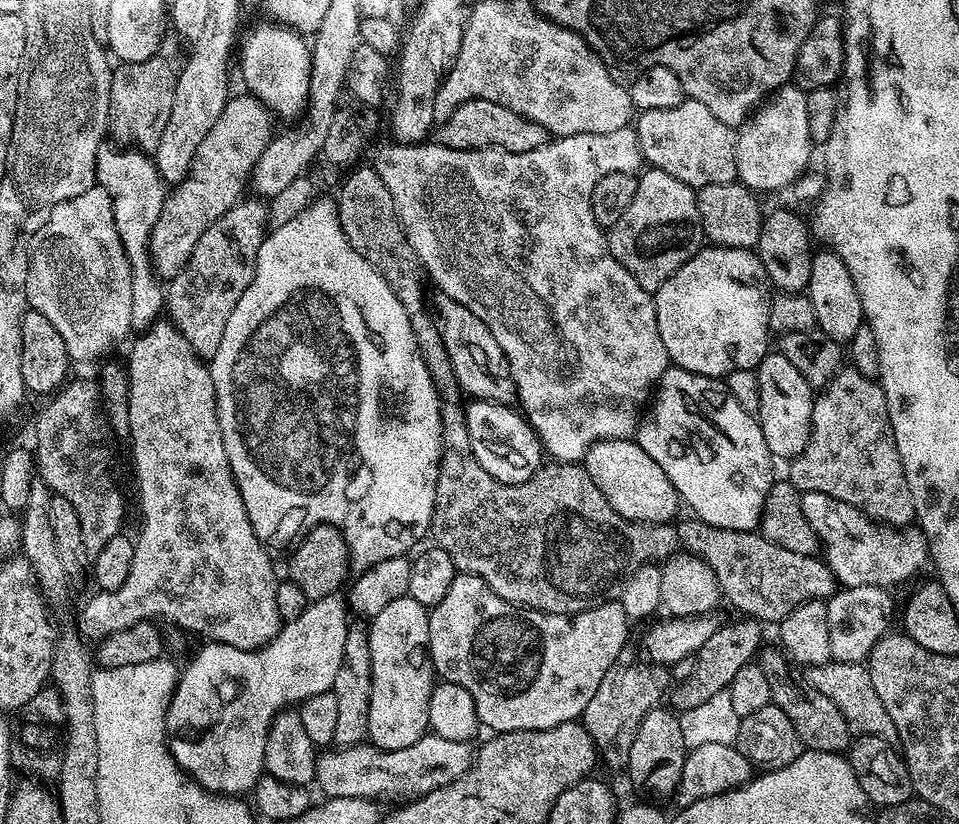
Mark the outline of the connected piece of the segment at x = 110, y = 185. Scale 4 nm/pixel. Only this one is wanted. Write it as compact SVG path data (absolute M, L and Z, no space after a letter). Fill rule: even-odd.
M116 142L101 144L96 159L96 182L112 199L114 226L118 226L118 238L122 238L126 262L130 262L130 322L133 329L143 330L166 308L166 292L152 267L150 254L150 234L154 230L154 222L158 222L158 214L162 214L166 185L156 168L155 159L149 153Z

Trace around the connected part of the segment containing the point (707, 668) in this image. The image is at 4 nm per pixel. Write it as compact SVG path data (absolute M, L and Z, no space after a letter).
M740 618L737 624L725 623L714 634L710 634L710 639L696 653L696 665L694 674L690 678L679 681L676 693L673 691L671 707L676 710L702 706L702 702L714 698L714 694L728 691L728 687L734 682L734 677L742 666L753 663L761 651L760 644L761 625L751 618Z

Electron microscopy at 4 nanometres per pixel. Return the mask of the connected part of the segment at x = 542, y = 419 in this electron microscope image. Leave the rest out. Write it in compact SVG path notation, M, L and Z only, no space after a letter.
M632 126L613 130L611 134L574 134L552 138L538 150L526 150L522 154L504 152L501 148L454 150L435 142L419 144L388 142L374 161L376 173L382 178L382 182L386 182L390 198L394 198L394 210L398 214L402 230L410 246L414 246L431 283L433 280L439 291L454 298L454 302L462 302L466 310L478 314L478 318L482 318L482 322L490 326L490 334L498 338L498 346L502 346L502 354L506 354L506 362L514 378L519 411L528 425L536 431L541 449L547 455L549 452L552 455L549 457L561 464L583 461L589 446L600 440L626 440L635 437L636 425L642 419L642 409L649 403L662 374L670 367L666 346L662 346L662 334L658 334L656 301L653 293L638 286L634 274L630 274L630 270L626 270L626 266L622 266L618 258L614 258L605 229L601 228L594 218L594 210L590 210L590 198L594 198L594 186L598 186L598 178L606 178L606 174L612 173L635 175L641 171L643 164L644 155L640 152L636 130Z

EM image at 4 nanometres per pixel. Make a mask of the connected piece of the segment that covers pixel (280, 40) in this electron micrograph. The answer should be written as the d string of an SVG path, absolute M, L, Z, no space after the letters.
M267 22L268 24L264 24L259 28L258 26L253 27L251 29L252 31L252 56L238 56L238 66L240 66L240 72L242 75L244 75L244 84L249 93L251 95L256 96L259 98L260 101L266 105L272 113L274 113L277 117L280 116L284 120L284 122L292 122L295 120L292 120L297 116L297 118L303 117L306 112L305 105L308 103L308 91L310 90L310 66L312 65L312 49L310 47L309 41L305 39L305 37L301 36L299 32L292 31L291 28L286 28L283 26L277 26L275 23Z

